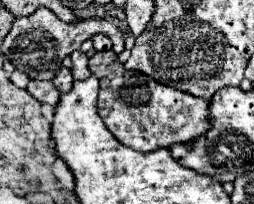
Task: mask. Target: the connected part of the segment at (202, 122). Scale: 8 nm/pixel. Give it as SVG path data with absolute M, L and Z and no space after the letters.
M100 54L90 58L90 72L100 80L98 114L106 128L124 144L140 152L170 148L178 142L188 142L202 136L210 128L210 100L196 98L172 86L164 86L146 74L130 72L120 62L100 64Z

